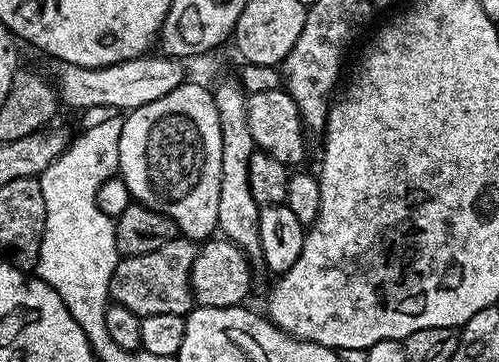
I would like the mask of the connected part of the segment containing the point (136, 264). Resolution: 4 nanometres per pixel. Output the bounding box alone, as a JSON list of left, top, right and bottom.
[109,238,198,317]

